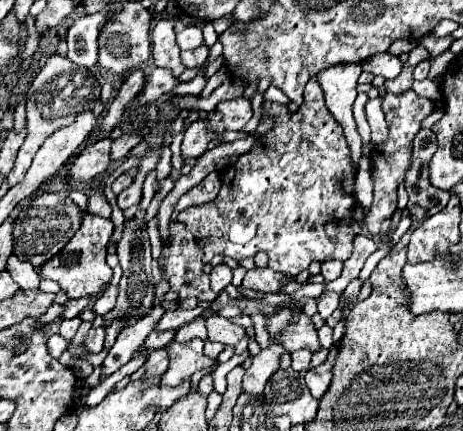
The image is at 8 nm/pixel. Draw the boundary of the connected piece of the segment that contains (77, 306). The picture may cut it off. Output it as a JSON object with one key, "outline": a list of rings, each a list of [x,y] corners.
{"outline":[[[91,297],[69,299],[69,301],[65,303],[65,309],[63,309],[63,313],[61,313],[61,319],[73,319],[73,317],[77,317],[77,315],[89,305],[89,301],[91,301]]]}

